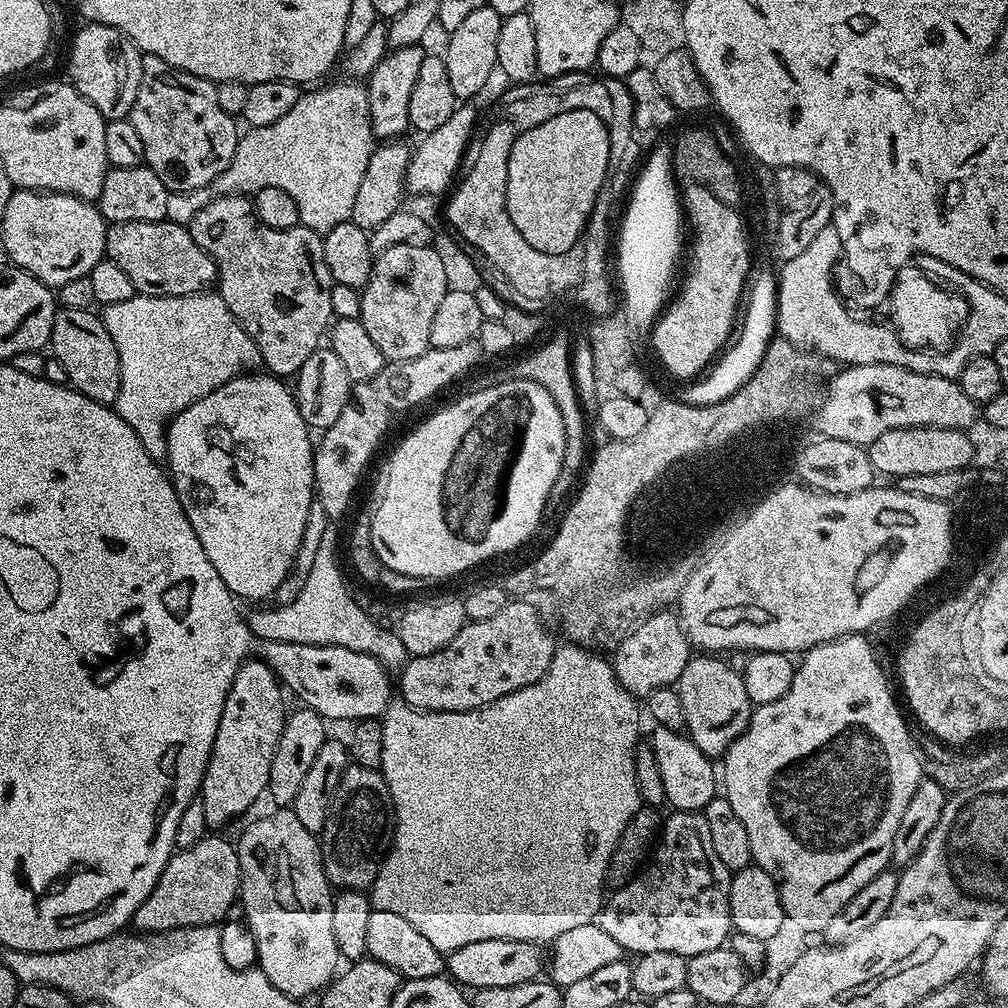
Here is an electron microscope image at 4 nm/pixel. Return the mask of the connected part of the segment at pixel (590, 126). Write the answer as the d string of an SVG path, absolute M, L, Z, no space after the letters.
M572 109L569 113L558 114L533 129L526 129L517 135L512 143L509 156L509 177L506 179L506 206L510 222L518 228L536 250L548 255L562 255L581 243L589 224L592 209L604 178L608 174L608 125L590 110Z

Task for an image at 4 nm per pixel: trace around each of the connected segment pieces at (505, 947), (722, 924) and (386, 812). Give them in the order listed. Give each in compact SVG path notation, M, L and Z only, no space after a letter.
M487 939L472 942L447 953L446 972L458 984L469 989L472 987L475 991L533 983L541 977L546 966L546 956L541 948L535 941L528 940Z
M673 811L671 815L672 817L670 817L669 820L667 817L667 819L663 821L658 843L655 845L650 859L637 871L636 875L633 876L628 883L623 884L621 888L615 889L615 891L605 899L598 913L600 928L606 930L606 934L611 934L614 937L614 942L618 942L618 946L622 946L625 953L628 954L645 956L646 954L654 954L654 950L670 950L670 954L678 954L679 956L687 958L694 954L706 954L706 950L725 947L725 945L729 943L729 937L732 936L734 932L732 919L730 918L730 882L732 881L733 873L729 872L726 866L722 866L722 861L719 860L714 846L710 843L710 829L706 826L704 813Z
M349 763L332 802L332 813L320 841L320 857L329 884L336 890L364 892L371 889L380 864L392 847L393 820L390 790L380 770Z

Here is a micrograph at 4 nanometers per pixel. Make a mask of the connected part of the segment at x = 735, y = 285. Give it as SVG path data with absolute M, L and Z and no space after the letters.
M685 183L683 187L682 212L687 227L688 224L692 227L688 273L684 281L678 284L680 300L673 299L660 313L650 337L661 362L674 375L696 378L717 359L722 348L720 340L733 335L732 323L735 325L738 320L736 307L741 307L750 280L748 236L733 205L718 202L718 198L714 198L706 186Z

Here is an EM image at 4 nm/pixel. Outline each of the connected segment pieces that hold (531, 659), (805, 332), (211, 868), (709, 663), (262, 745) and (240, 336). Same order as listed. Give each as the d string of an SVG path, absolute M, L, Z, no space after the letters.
M524 600L510 602L505 608L498 610L494 618L468 620L462 630L458 630L458 634L454 634L454 638L450 638L450 642L442 646L442 650L411 657L399 669L400 696L403 702L426 712L470 711L538 682L538 678L546 674L558 647L558 640L552 637L551 630L544 624L547 624L545 617L536 611L532 602Z
M828 227L798 254L798 258L783 261L778 272L779 295L777 298L776 323L779 335L800 348L812 349L826 358L834 359L840 366L853 364L893 364L900 366L900 356L896 356L896 344L888 348L888 336L880 344L879 323L864 328L864 324L855 324L840 312L834 294L837 285L832 285L832 271L842 260L842 249L838 230Z
M208 834L194 846L173 851L166 862L162 874L158 878L156 888L150 890L146 902L138 906L132 916L131 927L137 933L169 932L172 928L193 928L203 924L216 924L237 903L240 894L240 863L236 853L236 845L230 839L223 840L220 834Z
M696 654L674 685L682 698L686 735L710 758L723 757L752 721L754 706L746 694L743 675L716 654Z
M249 659L236 671L223 703L214 746L198 793L206 806L206 822L216 830L240 816L265 793L270 764L287 716L283 687L271 667L259 659Z
M212 290L195 292L193 296L141 296L138 294L126 302L103 305L102 319L106 330L110 330L110 338L114 338L116 349L120 355L120 393L114 405L116 413L123 418L126 426L130 426L130 430L134 430L134 434L138 434L138 442L142 442L142 446L146 446L146 454L150 454L150 458L157 462L164 462L168 459L168 425L177 414L186 410L186 406L206 398L206 394L218 390L218 386L236 379L237 376L251 373L255 369L252 367L261 363L258 346L254 346L250 334L246 334L246 330L242 330L242 326L234 318L234 314L226 306L224 299Z

